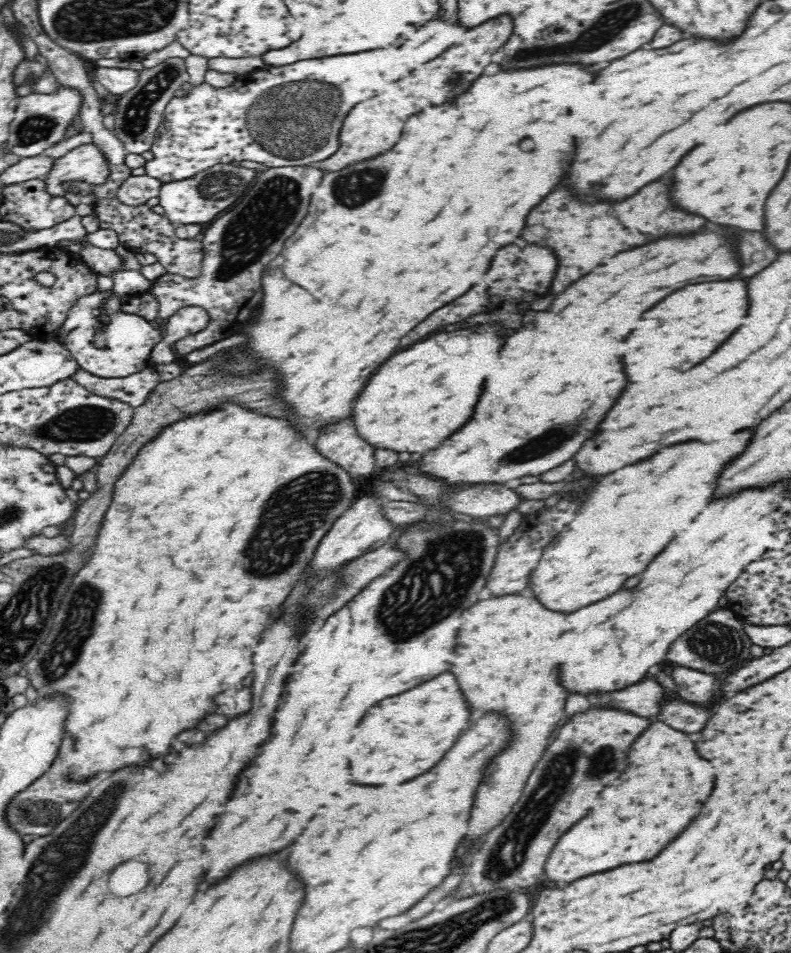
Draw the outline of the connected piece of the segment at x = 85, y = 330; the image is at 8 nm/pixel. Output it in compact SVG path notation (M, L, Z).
M123 312L118 313L118 318L106 326L108 340L104 348L94 346L94 334L96 328L92 328L90 324L82 324L64 338L64 344L80 369L100 378L126 378L130 374L142 372L153 364L151 352L163 340L160 330L156 330L150 322L137 314Z

